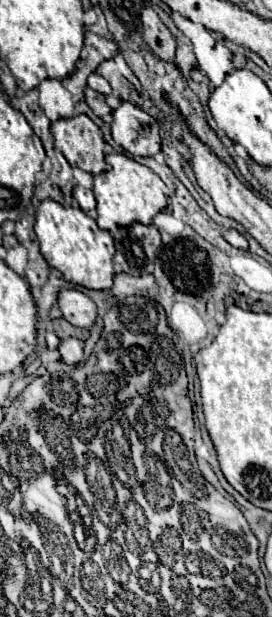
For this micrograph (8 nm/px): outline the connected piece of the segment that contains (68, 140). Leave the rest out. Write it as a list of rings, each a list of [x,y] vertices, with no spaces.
[[[88,115],[58,119],[50,127],[54,147],[62,151],[72,167],[80,167],[92,175],[108,171],[104,161],[104,137],[98,125]]]

